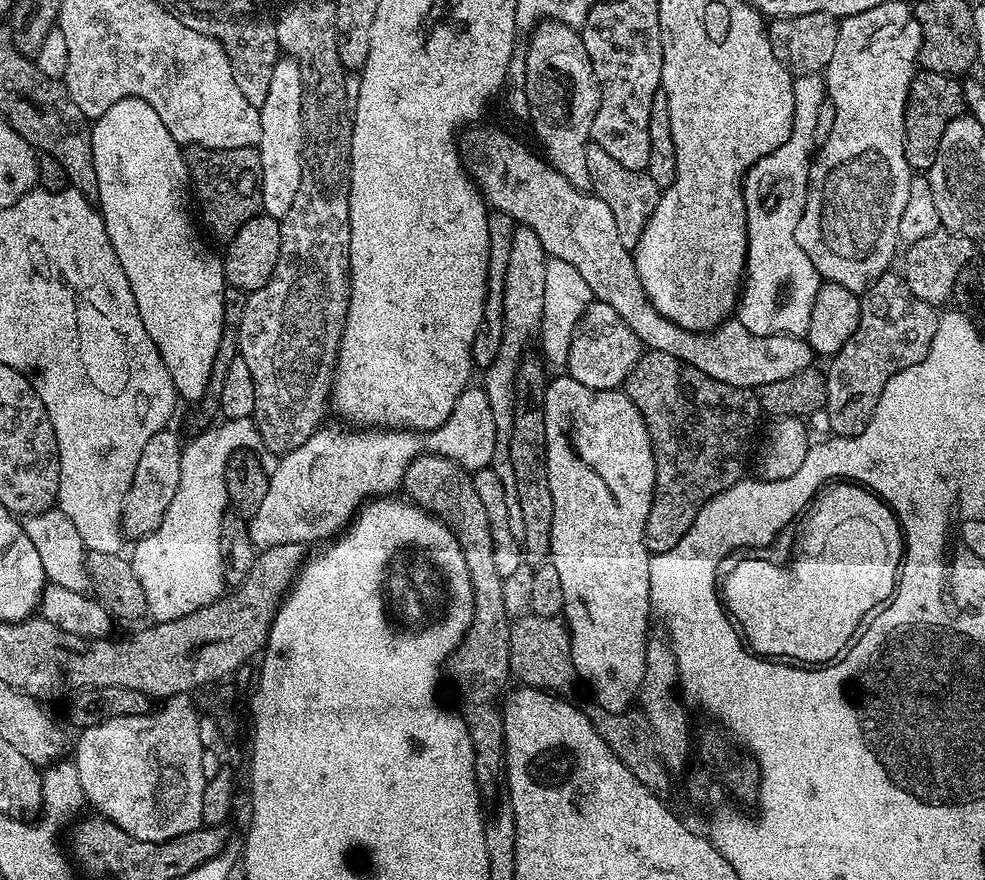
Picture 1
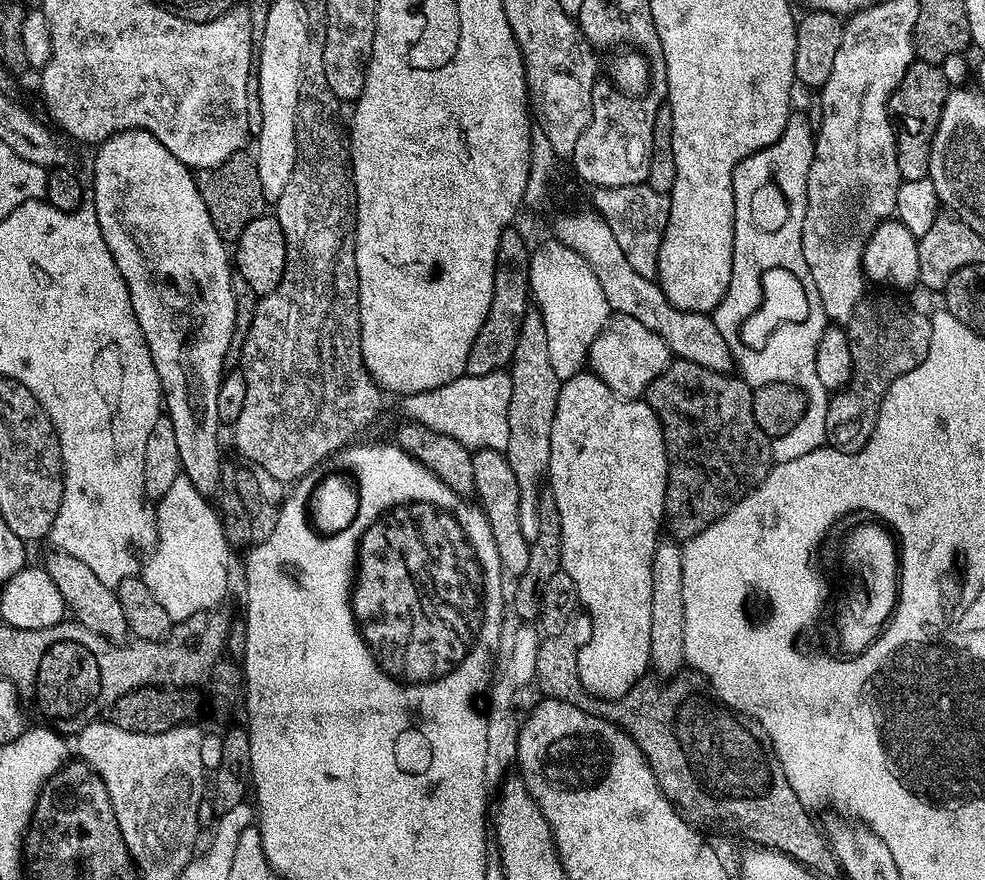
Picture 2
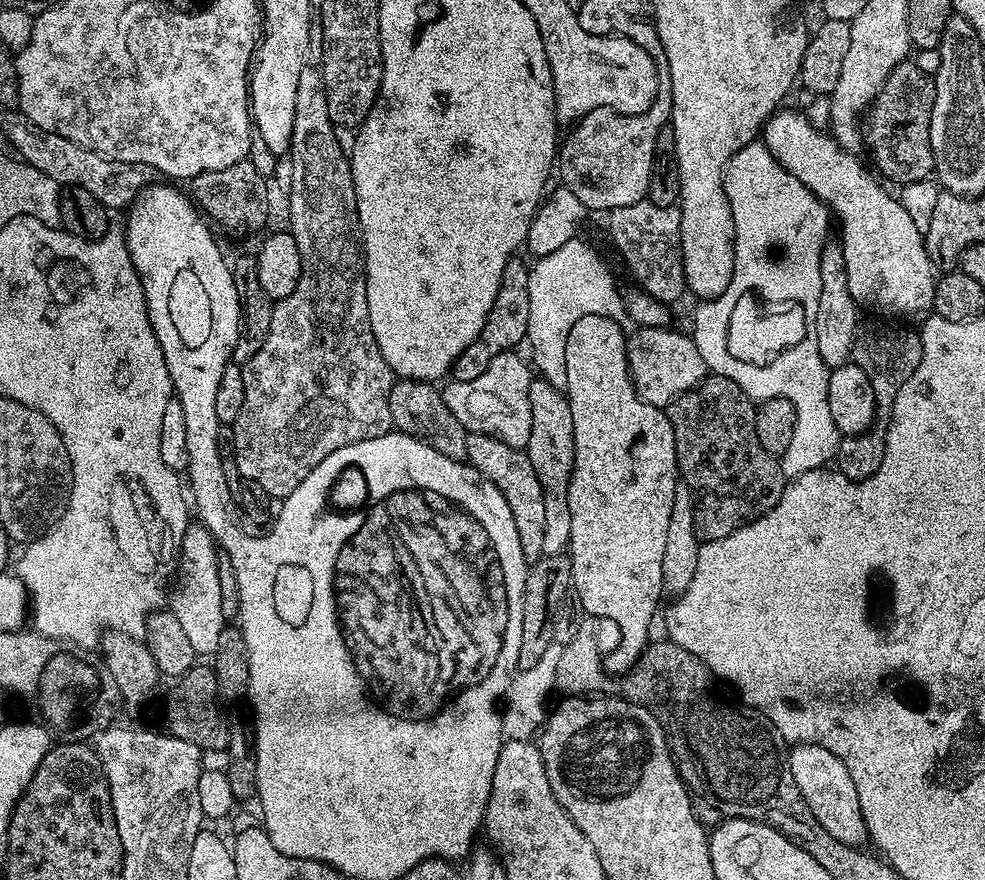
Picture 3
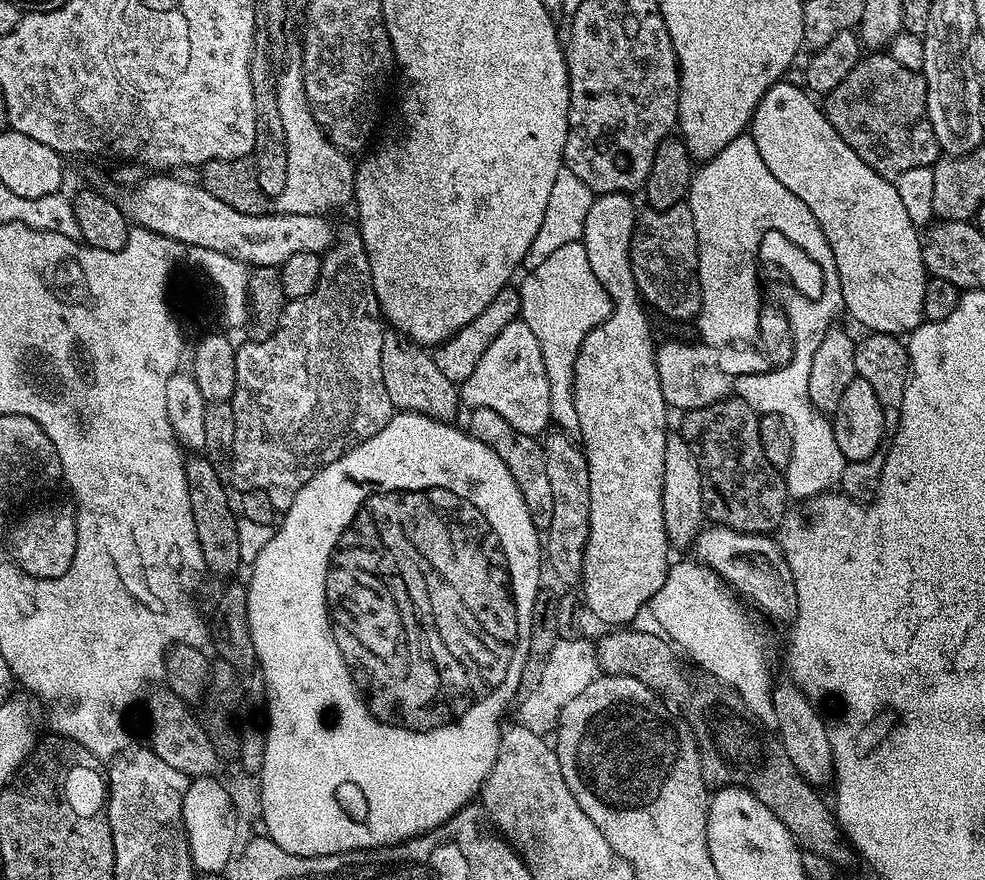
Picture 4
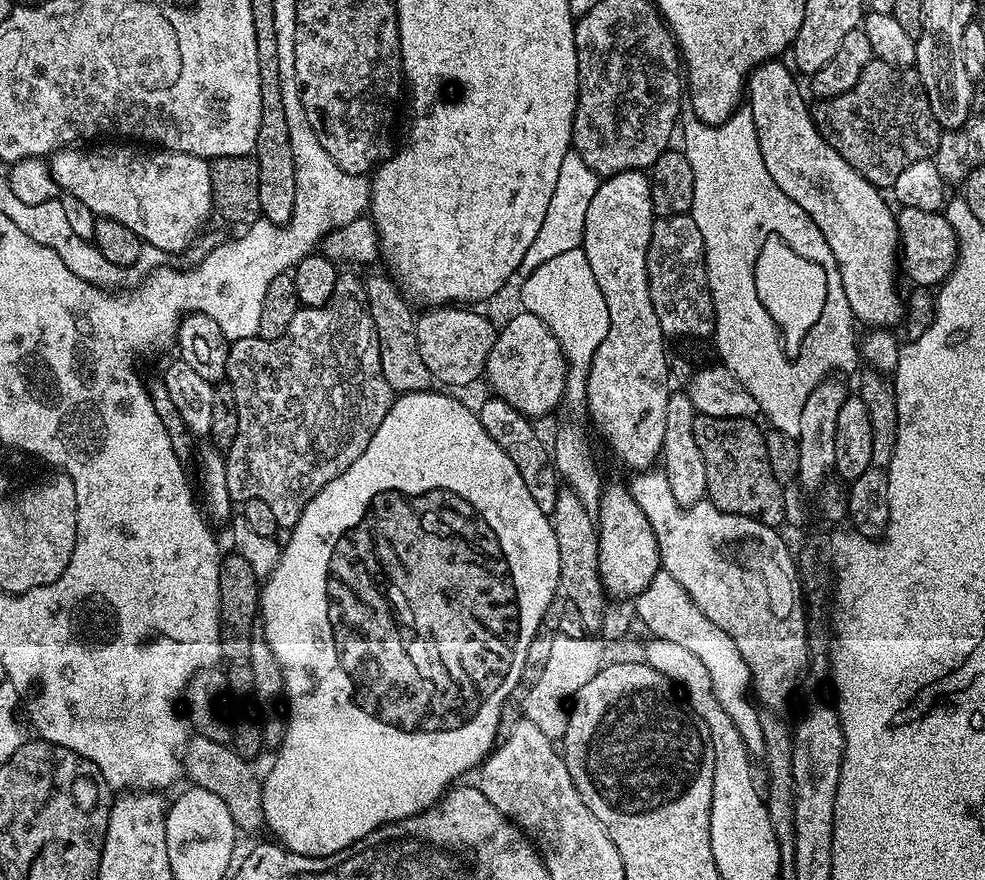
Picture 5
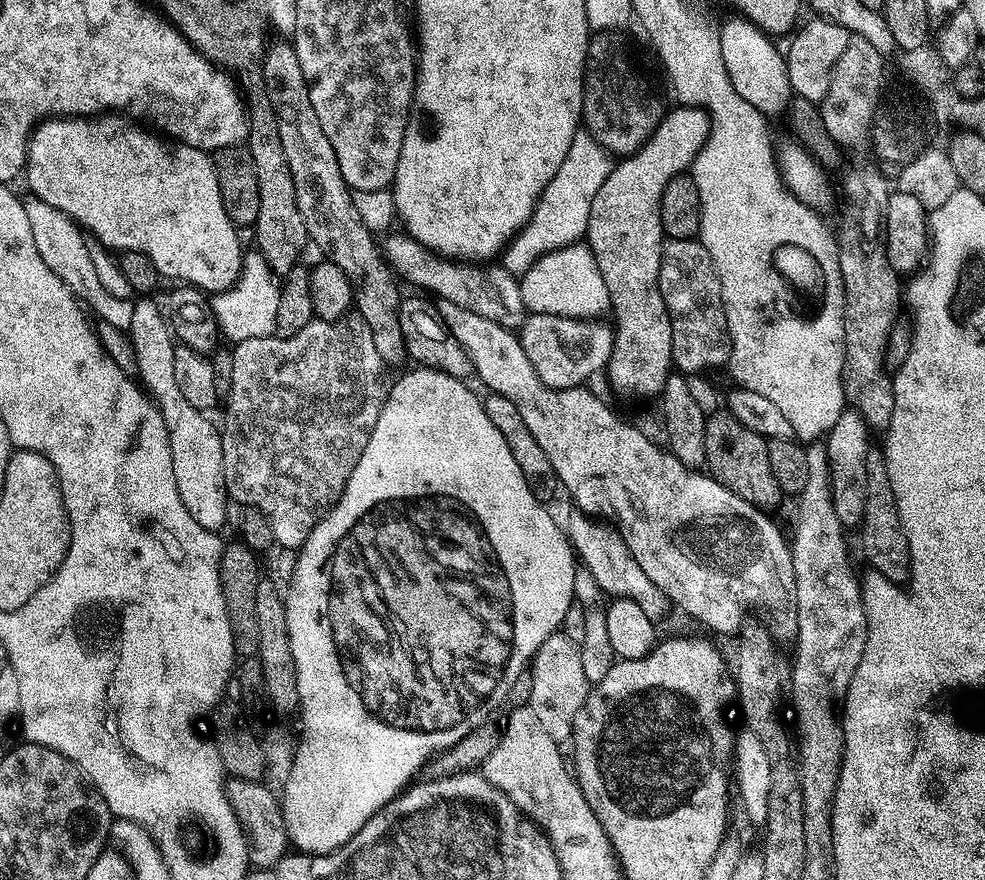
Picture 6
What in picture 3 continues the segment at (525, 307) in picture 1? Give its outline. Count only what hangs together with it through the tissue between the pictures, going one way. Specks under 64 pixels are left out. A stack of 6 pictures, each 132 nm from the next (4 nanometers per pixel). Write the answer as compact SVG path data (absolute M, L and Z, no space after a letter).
M539 378L533 379L530 386L530 442L526 451L546 498L546 539L542 550L546 556L563 556L570 542L568 483L574 466L574 418L570 418L567 395Z

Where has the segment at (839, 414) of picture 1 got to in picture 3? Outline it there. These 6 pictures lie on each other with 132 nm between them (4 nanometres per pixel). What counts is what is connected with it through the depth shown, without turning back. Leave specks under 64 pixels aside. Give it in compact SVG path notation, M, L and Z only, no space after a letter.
M899 323L872 324L869 328L861 327L856 334L852 347L854 363L866 370L866 378L870 378L870 386L874 386L876 413L868 431L857 436L846 436L840 441L840 448L834 459L835 467L846 478L851 480L869 480L882 466L882 454L886 450L886 438L890 418L894 410L894 398L898 398L898 390L914 374L914 370L922 362L922 342L919 331L911 332L908 328L899 328Z

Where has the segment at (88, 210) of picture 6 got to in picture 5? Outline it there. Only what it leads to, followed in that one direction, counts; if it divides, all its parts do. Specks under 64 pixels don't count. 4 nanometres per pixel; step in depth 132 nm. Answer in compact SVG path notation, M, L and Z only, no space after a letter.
M116 142L113 148L92 148L96 146L69 146L60 149L51 157L50 165L53 177L56 179L57 186L63 190L71 199L78 202L84 202L90 208L93 214L99 218L114 218L114 222L122 222L122 226L130 226L130 230L134 230L134 234L138 234L138 238L145 245L148 244L152 248L157 248L160 252L180 252L196 235L200 232L200 227L208 220L208 215L213 215L214 205L212 202L212 187L210 186L210 170L208 169L209 161L202 156L194 154L186 154L185 152L170 152L167 150L145 150L140 146L129 146L124 142Z

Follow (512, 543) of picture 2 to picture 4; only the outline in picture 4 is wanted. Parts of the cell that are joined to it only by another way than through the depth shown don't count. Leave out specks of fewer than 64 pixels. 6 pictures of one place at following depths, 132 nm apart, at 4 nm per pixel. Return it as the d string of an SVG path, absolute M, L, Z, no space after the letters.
M473 408L467 413L467 431L478 442L490 446L502 462L506 462L506 470L510 470L514 482L518 482L518 490L522 490L522 502L526 502L526 510L530 510L530 518L537 530L546 530L550 526L550 518L554 518L554 494L550 491L550 478L546 475L546 458L543 443L535 436L522 434L522 430L514 430L498 410Z

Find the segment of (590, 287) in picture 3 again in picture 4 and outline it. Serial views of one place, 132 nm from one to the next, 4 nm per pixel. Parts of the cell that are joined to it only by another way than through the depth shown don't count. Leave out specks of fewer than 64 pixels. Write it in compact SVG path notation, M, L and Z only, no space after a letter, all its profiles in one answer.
M583 243L561 246L542 262L542 266L531 269L521 284L519 319L530 326L538 346L542 349L542 362L546 362L546 382L550 382L550 414L552 424L564 435L579 437L578 409L574 406L574 362L578 350L590 334L612 313L612 300L602 290L602 282L594 278L590 261L586 259Z

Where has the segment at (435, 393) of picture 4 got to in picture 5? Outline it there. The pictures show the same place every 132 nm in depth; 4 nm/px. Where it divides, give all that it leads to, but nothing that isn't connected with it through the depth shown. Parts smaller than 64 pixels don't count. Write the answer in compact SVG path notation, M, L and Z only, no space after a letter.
M387 275L384 276L372 276L364 280L366 302L370 318L374 318L378 338L380 373L392 387L393 393L427 392L433 387L434 381L430 370L426 370L426 362L422 362L422 354L418 354L416 321L411 308L413 305L405 298L399 287Z

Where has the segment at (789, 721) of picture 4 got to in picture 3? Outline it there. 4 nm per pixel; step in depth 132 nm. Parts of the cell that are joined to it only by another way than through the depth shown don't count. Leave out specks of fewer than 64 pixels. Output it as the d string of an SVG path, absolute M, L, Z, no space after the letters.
M798 744L789 751L790 774L794 774L794 782L798 782L798 790L802 790L802 798L806 798L806 806L814 810L814 818L822 826L826 826L828 834L834 834L838 842L843 844L863 845L869 839L868 827L862 814L862 806L858 802L858 786L854 786L854 778L850 778L850 770L846 770L846 762L838 758L838 754L830 754L826 746L821 744Z

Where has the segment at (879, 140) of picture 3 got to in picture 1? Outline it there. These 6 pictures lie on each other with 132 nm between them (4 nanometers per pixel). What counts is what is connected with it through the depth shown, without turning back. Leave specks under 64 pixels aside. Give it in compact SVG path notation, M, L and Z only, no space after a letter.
M917 71L910 82L904 111L904 157L908 165L917 173L927 173L946 126L950 126L954 118L965 115L965 112L964 86L957 77Z

